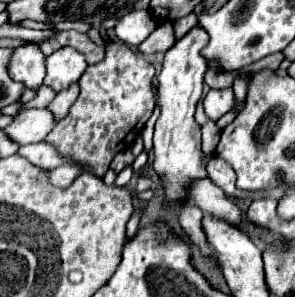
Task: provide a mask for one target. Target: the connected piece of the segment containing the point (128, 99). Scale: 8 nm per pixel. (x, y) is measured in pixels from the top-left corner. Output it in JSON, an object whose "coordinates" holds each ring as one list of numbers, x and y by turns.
{"coordinates":[[108,36,102,38,106,42,104,60,86,68,80,78,80,96,70,106,68,118,60,120,44,140,52,144,62,158,74,160,98,178,104,178,118,152,132,148,156,106,152,94,154,66,122,42,114,42]]}

